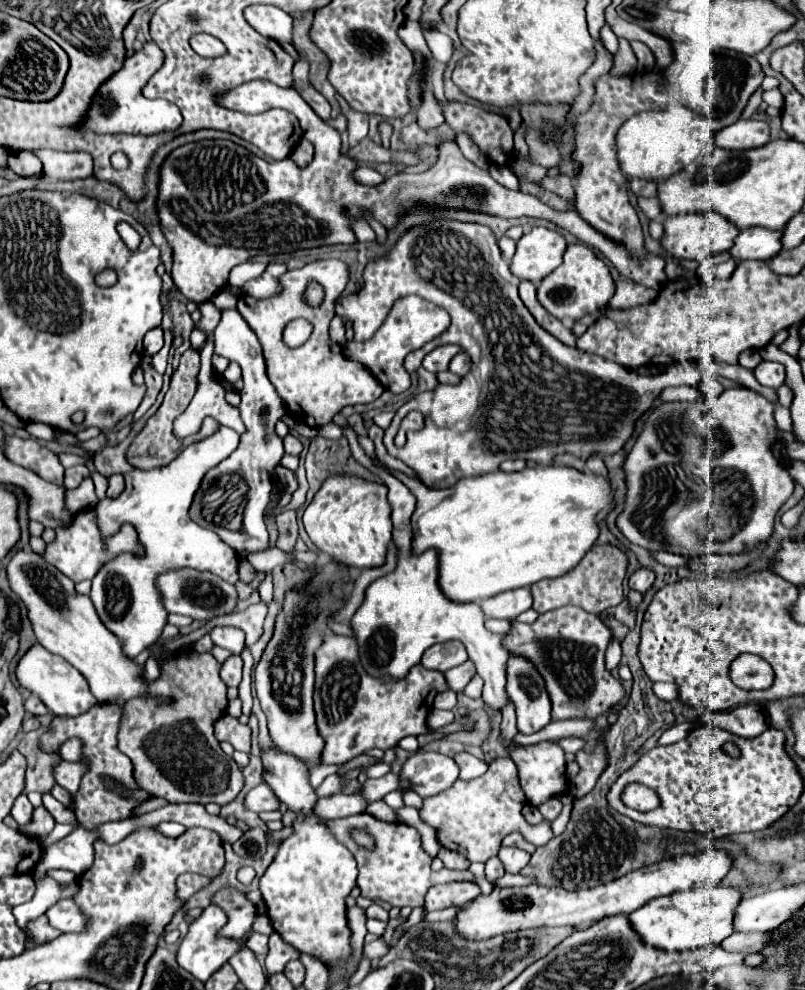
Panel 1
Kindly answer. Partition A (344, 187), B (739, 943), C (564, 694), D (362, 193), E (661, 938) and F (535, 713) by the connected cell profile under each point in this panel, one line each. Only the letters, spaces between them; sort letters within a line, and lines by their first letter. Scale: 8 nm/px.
A D
B
C
E
F

